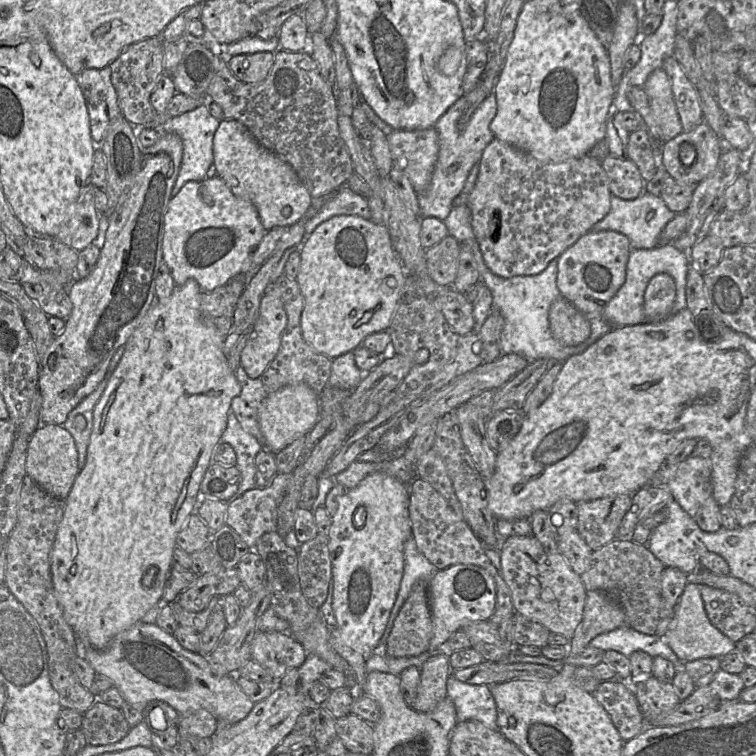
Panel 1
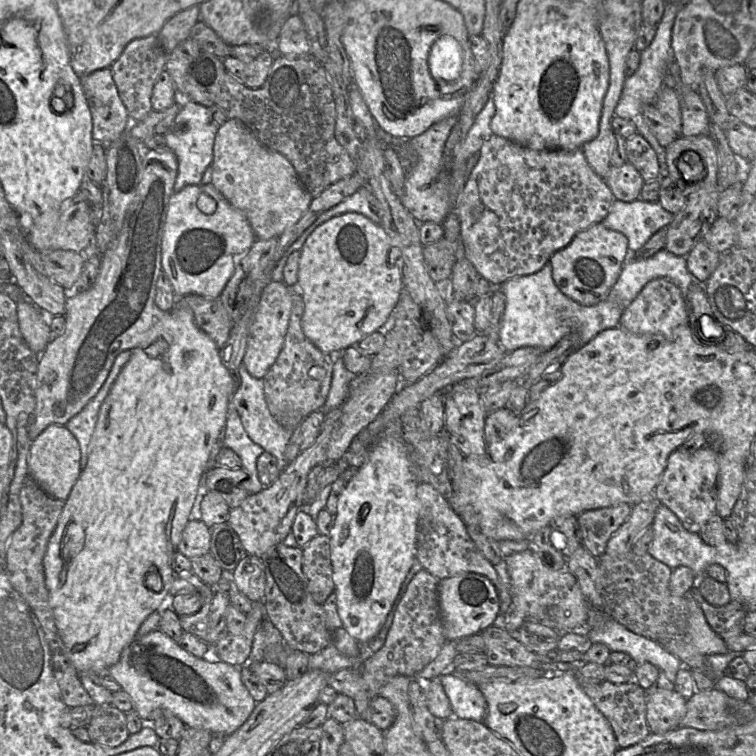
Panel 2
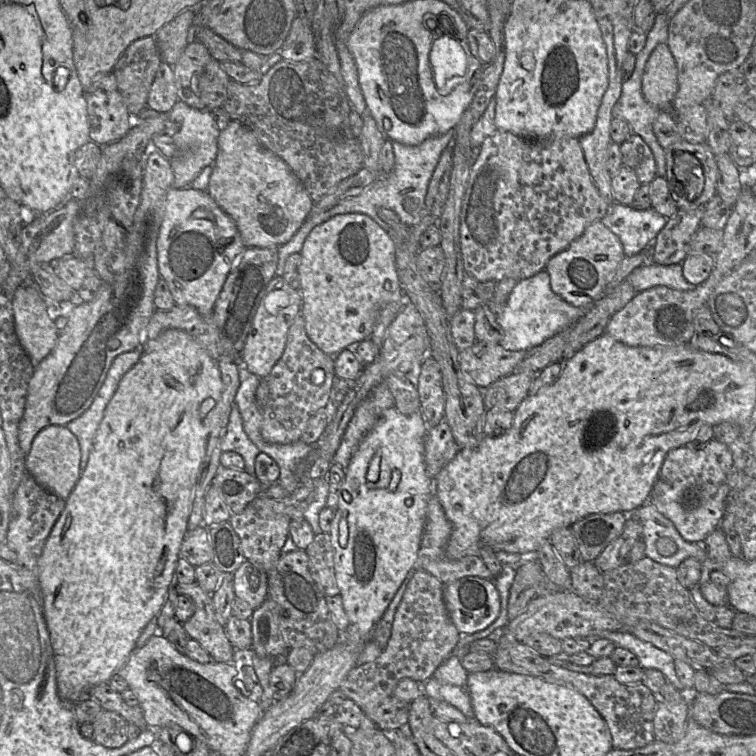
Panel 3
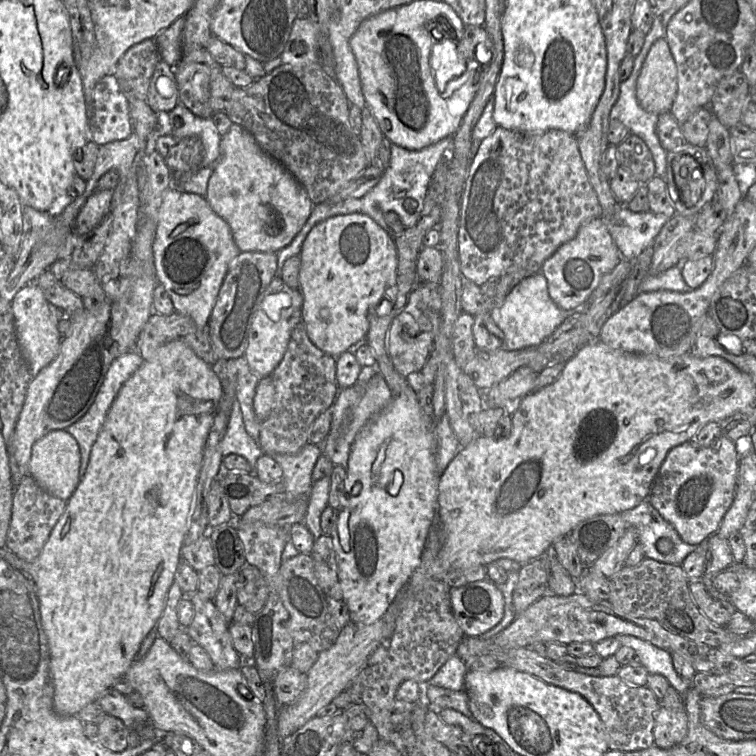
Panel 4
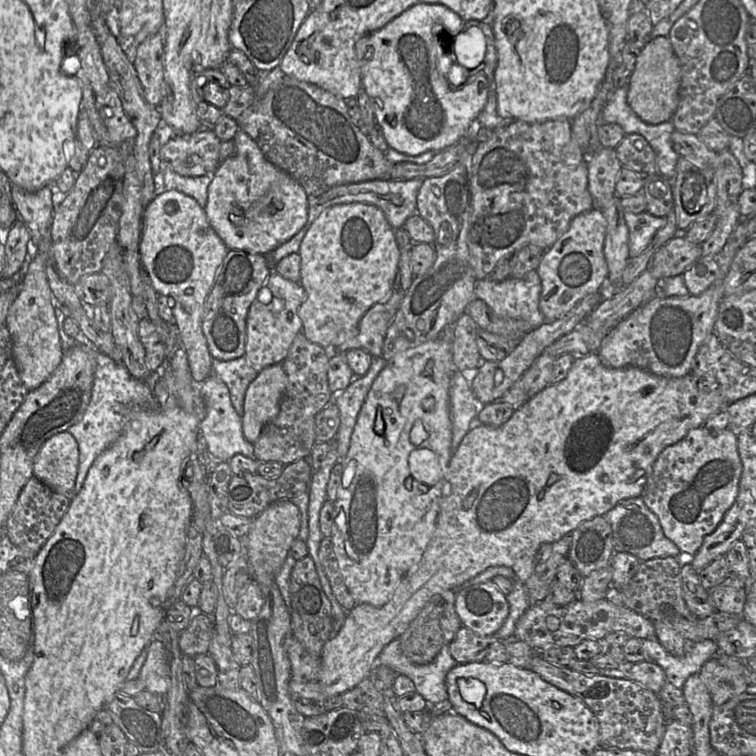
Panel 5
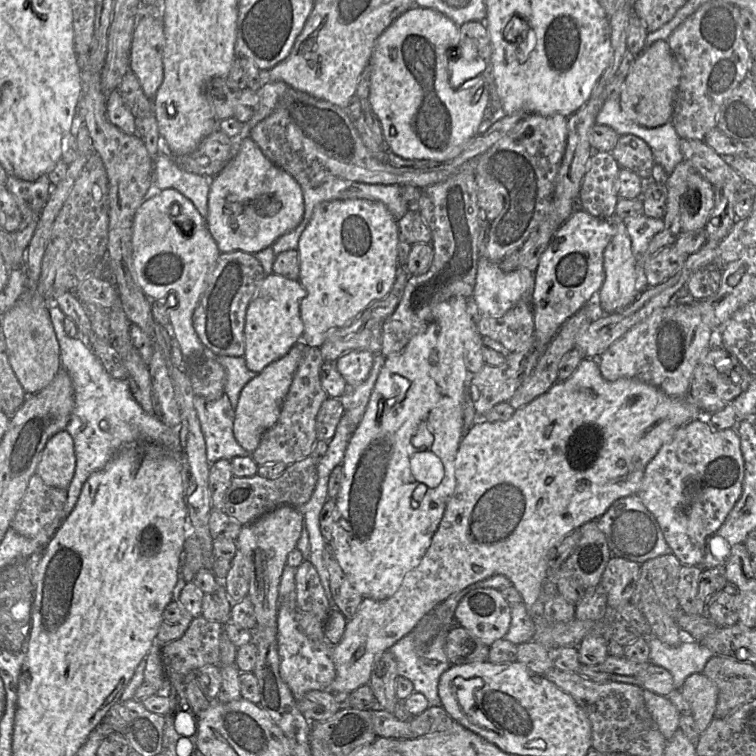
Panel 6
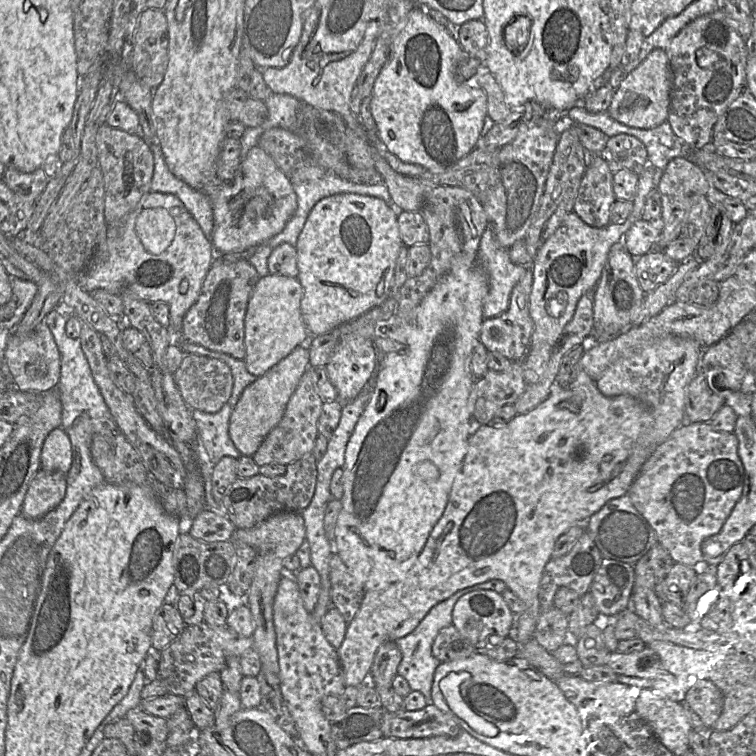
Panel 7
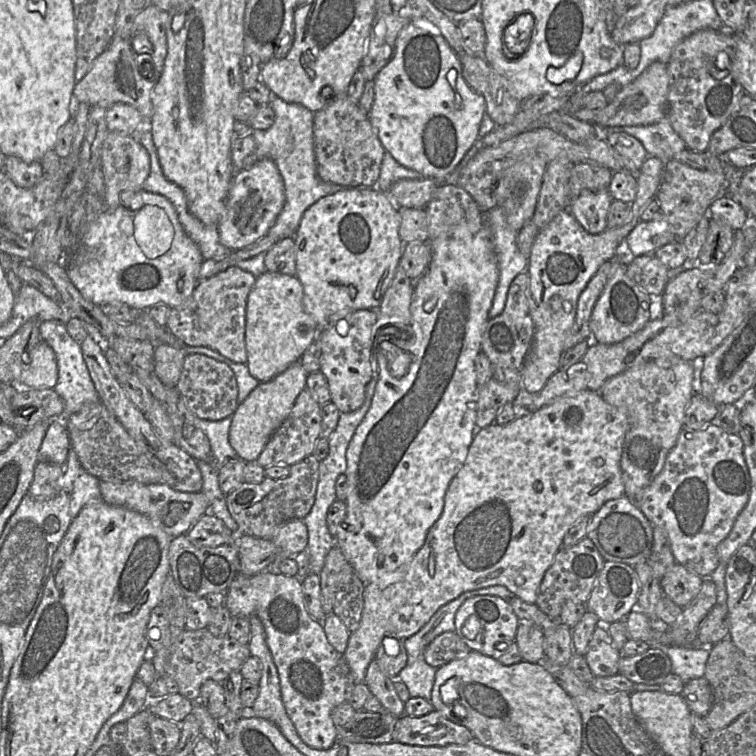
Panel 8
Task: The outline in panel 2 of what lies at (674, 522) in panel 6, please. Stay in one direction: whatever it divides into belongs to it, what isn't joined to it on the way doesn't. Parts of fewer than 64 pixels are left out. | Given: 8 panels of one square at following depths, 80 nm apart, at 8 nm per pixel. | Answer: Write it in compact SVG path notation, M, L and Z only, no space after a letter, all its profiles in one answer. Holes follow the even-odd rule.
M708 447L695 452L674 450L654 490L661 505L673 511L689 532L700 533L703 526L717 514L719 453Z

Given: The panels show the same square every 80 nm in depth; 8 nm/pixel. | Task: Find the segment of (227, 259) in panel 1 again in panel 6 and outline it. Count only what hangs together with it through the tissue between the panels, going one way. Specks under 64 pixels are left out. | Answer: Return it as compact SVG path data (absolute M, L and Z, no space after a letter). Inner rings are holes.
M174 188L152 192L137 209L133 222L132 236L133 268L136 279L150 300L170 297L174 305L170 308L170 328L186 361L202 358L206 347L193 326L193 312L207 286L207 277L212 272L221 254L209 232L206 218L202 217L195 205Z

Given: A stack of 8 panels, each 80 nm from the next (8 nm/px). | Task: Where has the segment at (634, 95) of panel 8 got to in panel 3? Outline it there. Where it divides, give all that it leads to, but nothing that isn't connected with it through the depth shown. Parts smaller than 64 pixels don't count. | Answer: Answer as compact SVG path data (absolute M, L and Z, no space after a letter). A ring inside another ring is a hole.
M667 43L658 44L649 56L642 77L642 94L660 111L671 111L678 91L678 68Z

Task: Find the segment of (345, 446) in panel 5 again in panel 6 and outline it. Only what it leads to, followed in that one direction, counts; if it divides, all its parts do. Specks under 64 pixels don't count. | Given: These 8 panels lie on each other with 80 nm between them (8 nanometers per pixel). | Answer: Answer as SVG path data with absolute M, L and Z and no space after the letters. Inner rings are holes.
M376 354L374 356L373 367L367 379L358 386L348 389L343 397L335 398L342 399L344 414L348 416L351 424L351 433L357 427L365 412L371 392L384 362L385 357L382 354Z

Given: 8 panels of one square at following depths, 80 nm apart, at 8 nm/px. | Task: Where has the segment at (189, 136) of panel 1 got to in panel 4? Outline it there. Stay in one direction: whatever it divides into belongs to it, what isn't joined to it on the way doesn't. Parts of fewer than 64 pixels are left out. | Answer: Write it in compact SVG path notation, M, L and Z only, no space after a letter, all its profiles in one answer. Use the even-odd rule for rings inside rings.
M180 101L168 114L173 122L171 135L178 138L200 136L204 146L202 166L213 166L219 160L222 136L212 118L202 118L193 114Z

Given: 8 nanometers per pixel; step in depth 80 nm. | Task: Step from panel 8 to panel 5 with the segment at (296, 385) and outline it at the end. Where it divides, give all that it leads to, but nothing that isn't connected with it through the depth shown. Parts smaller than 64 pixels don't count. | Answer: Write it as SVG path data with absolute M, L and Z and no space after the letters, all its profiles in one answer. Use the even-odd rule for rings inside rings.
M282 363L265 367L249 384L241 417L243 434L249 442L255 443L264 426L278 415L286 385Z

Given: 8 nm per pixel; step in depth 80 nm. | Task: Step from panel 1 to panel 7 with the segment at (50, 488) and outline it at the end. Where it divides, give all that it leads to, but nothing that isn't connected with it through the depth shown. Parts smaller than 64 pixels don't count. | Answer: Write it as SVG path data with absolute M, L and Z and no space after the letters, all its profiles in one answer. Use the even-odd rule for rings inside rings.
M61 427L52 430L44 441L41 452L41 468L59 471L67 475L73 461L70 438Z

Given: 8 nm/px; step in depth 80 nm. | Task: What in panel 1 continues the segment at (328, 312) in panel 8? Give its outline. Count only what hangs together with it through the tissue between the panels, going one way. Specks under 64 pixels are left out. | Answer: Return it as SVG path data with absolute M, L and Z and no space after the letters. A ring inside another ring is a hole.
M338 215L318 225L300 250L297 277L304 307L301 314L303 338L319 353L334 359L363 346L364 339L374 332L387 330L407 272L395 252L386 226L356 215Z

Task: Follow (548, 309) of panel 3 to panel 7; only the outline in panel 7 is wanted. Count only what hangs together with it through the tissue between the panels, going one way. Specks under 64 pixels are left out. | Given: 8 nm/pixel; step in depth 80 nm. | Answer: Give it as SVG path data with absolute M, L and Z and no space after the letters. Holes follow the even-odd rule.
M489 224L480 240L477 263L489 281L489 291L483 302L483 320L491 319L507 310L514 286L530 267L511 262L509 250L498 243Z

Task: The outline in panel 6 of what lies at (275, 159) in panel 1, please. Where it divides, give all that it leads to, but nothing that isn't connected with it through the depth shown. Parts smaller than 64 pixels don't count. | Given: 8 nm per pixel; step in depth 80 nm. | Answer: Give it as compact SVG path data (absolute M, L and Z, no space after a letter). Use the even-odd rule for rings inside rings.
M249 136L238 154L211 180L207 226L221 253L235 250L256 254L295 229L304 214L300 184L272 163Z

